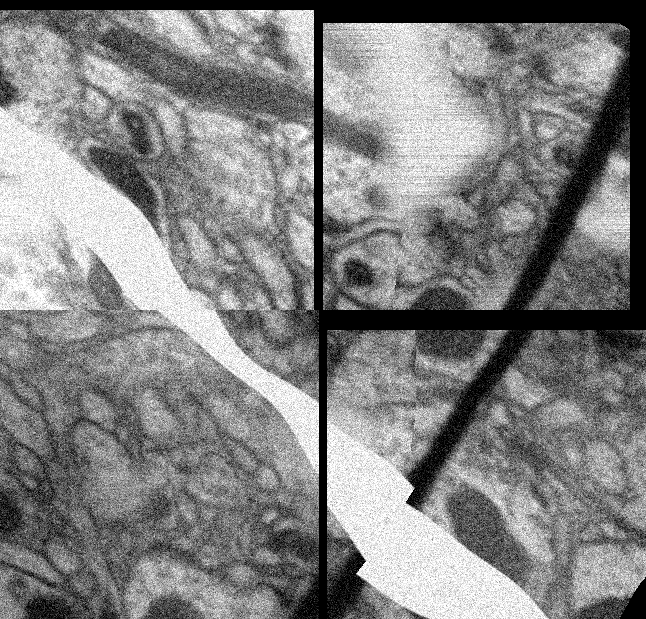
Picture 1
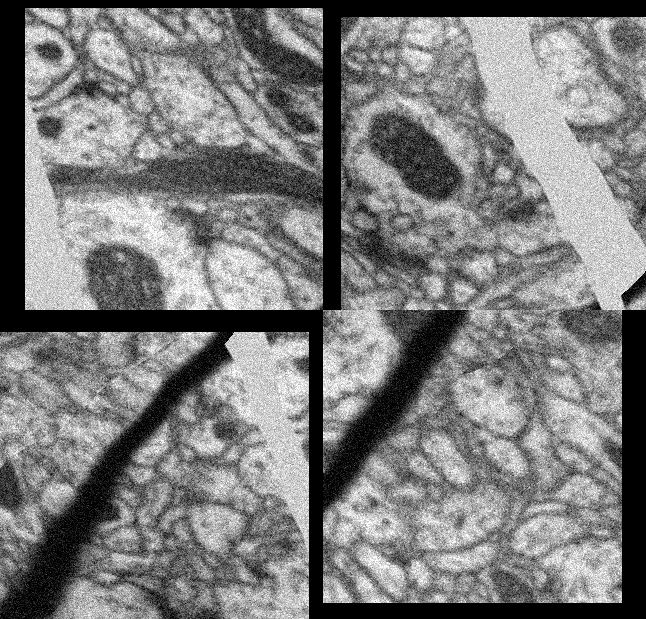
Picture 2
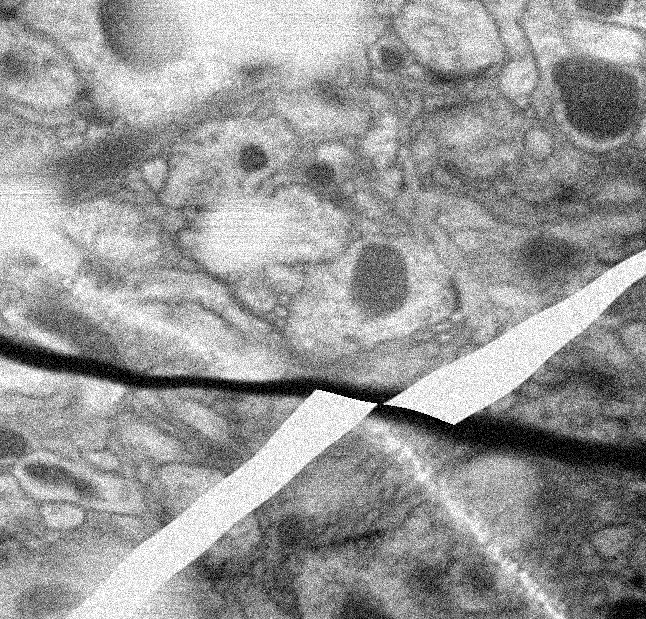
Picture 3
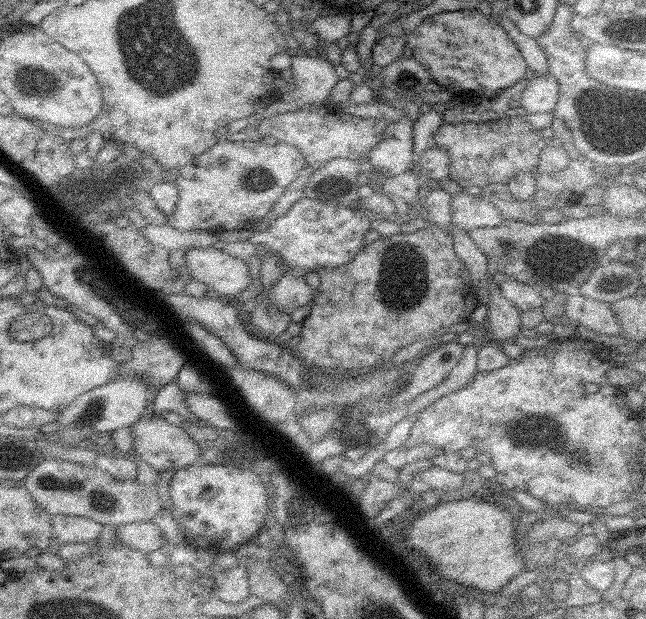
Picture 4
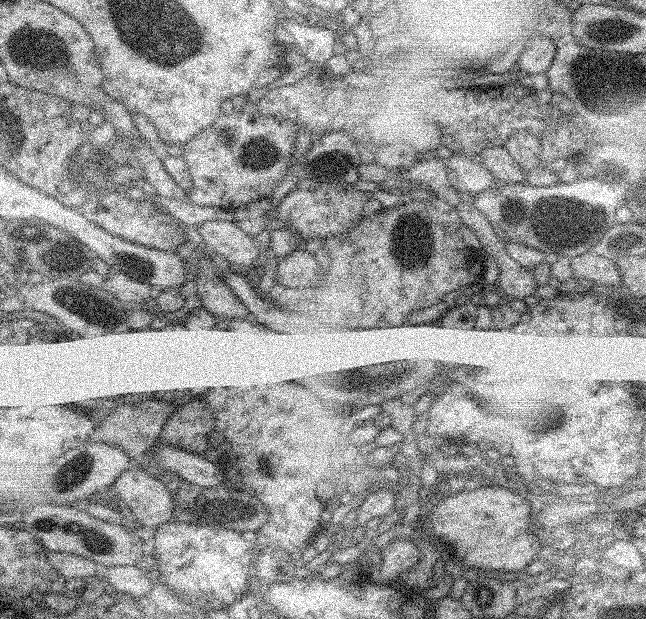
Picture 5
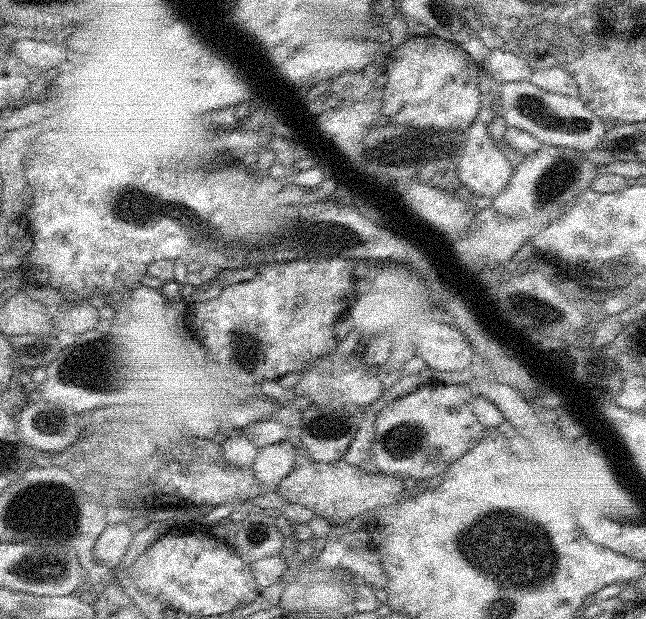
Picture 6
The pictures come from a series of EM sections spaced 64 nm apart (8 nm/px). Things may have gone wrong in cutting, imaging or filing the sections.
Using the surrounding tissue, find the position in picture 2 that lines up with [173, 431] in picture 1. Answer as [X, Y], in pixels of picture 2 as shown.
[421, 438]

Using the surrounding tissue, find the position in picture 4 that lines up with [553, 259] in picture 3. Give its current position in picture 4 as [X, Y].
[565, 259]

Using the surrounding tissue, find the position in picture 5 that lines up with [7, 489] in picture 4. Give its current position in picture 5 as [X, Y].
[5, 532]

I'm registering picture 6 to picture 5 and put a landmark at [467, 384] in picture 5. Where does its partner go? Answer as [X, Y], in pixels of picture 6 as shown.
[196, 234]

